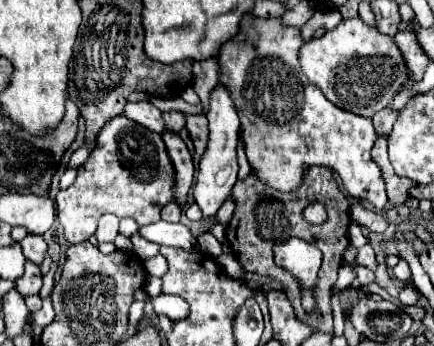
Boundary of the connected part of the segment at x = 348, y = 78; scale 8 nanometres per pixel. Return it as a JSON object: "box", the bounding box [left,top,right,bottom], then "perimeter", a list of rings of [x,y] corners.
{"box":[300,17,408,117],"perimeter":[[[360,17],[340,21],[332,31],[312,39],[300,49],[304,75],[320,87],[326,99],[344,111],[372,117],[392,103],[392,97],[408,81],[408,73],[392,37],[362,23]]]}

